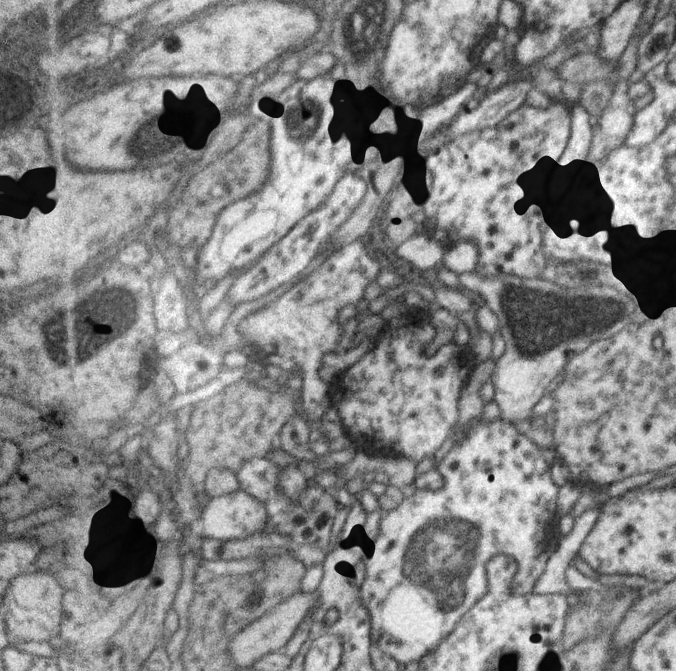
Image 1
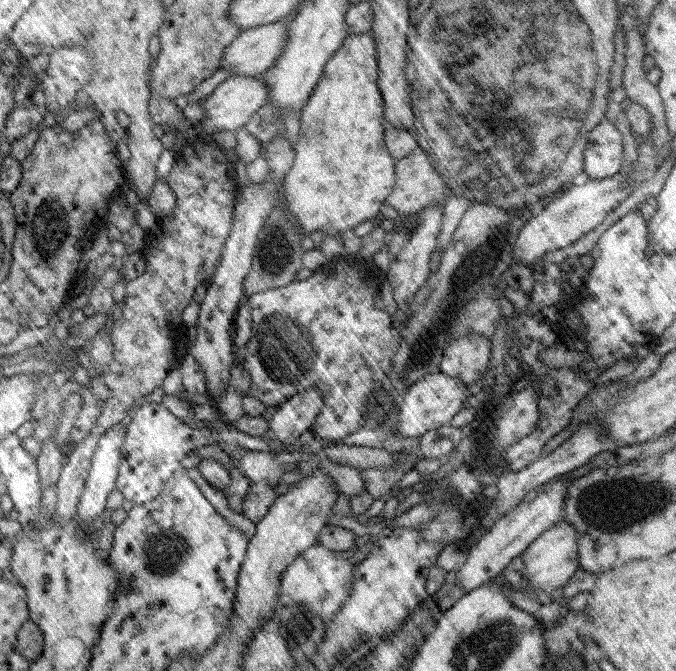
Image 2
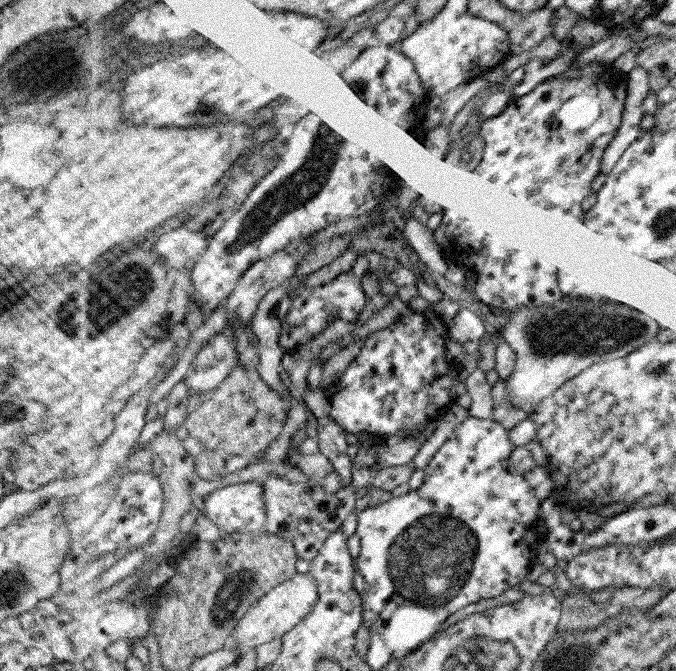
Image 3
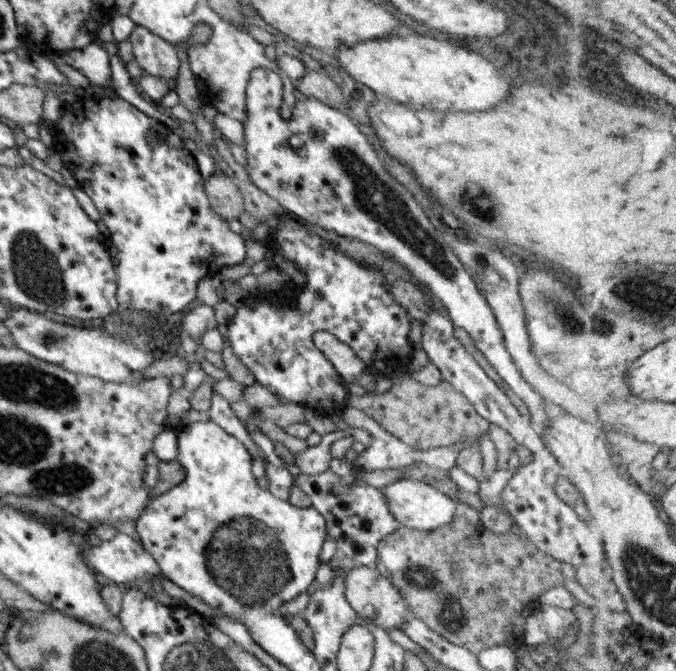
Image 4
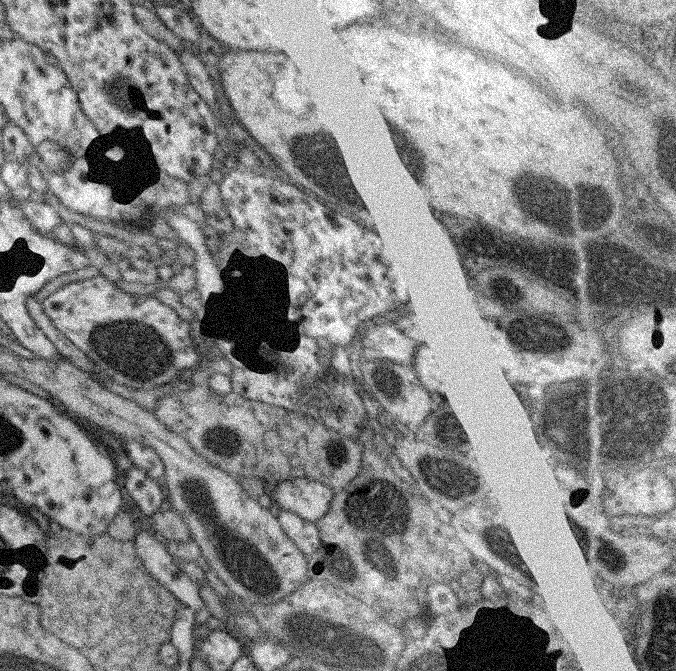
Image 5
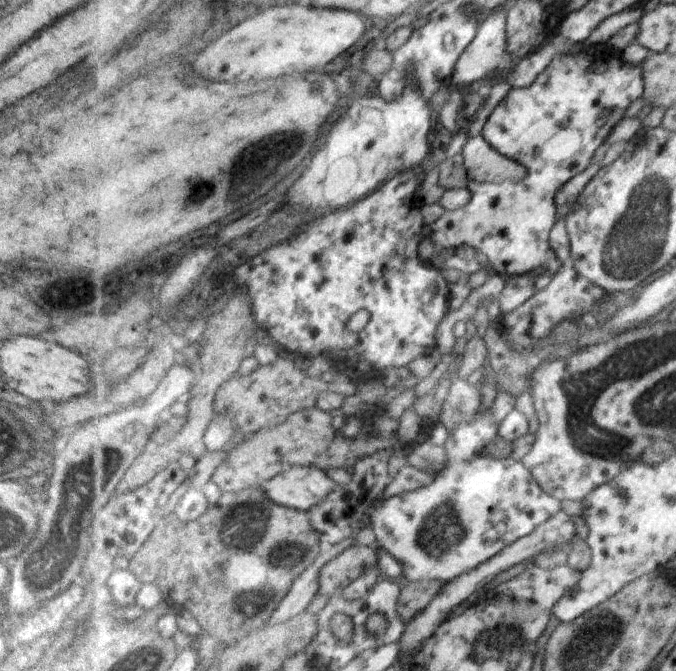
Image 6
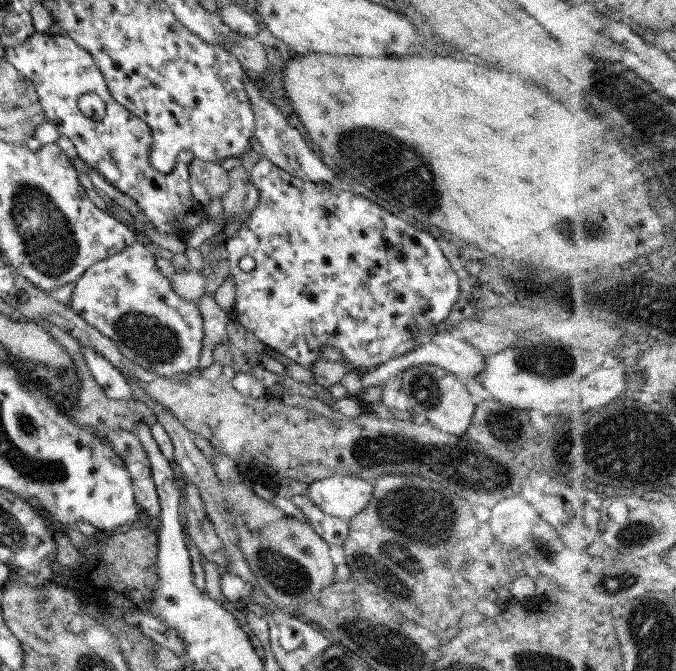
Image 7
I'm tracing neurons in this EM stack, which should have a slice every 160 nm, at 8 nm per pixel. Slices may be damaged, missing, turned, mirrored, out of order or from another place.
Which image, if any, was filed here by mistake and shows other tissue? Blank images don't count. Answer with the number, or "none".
2

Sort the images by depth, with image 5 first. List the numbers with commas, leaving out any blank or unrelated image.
5, 7, 6, 4, 3, 1

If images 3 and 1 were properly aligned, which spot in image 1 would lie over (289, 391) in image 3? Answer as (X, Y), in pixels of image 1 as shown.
(283, 400)

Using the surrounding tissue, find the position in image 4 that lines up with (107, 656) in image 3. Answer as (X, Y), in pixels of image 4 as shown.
(573, 662)

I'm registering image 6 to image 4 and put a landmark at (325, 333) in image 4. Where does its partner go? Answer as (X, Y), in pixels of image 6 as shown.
(360, 310)

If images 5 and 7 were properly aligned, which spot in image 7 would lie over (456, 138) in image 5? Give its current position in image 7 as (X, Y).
(456, 159)

